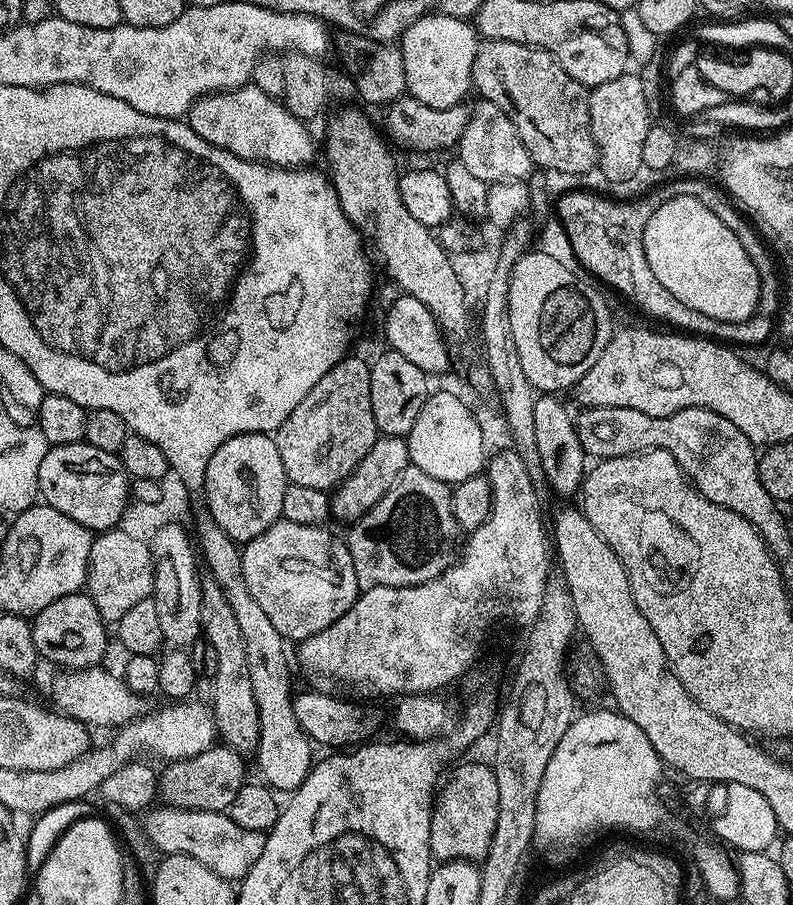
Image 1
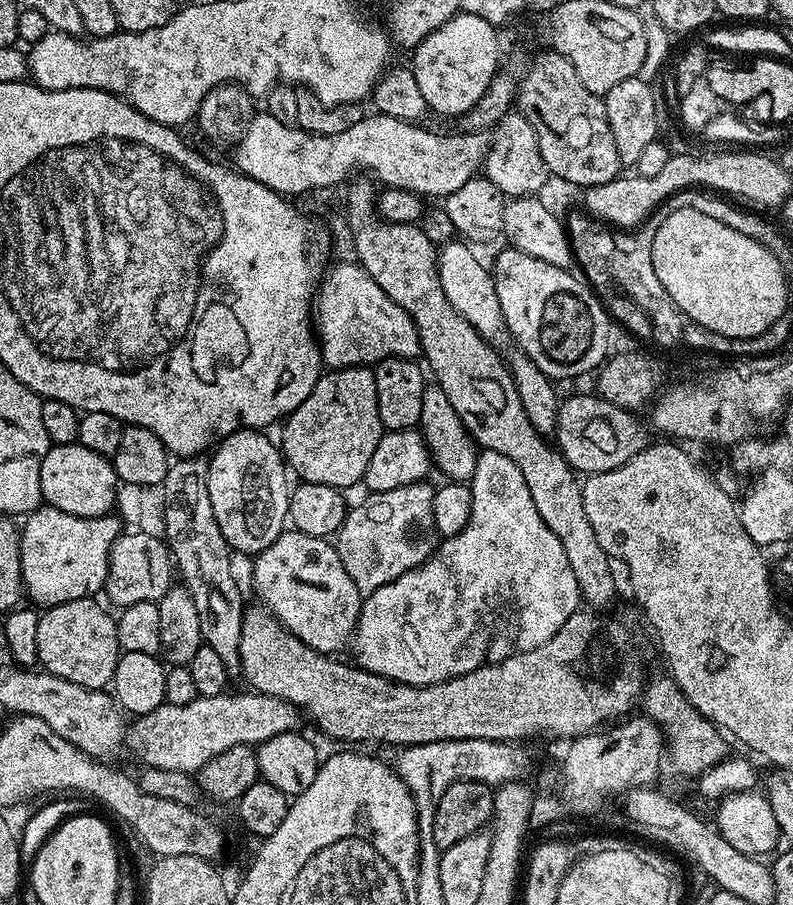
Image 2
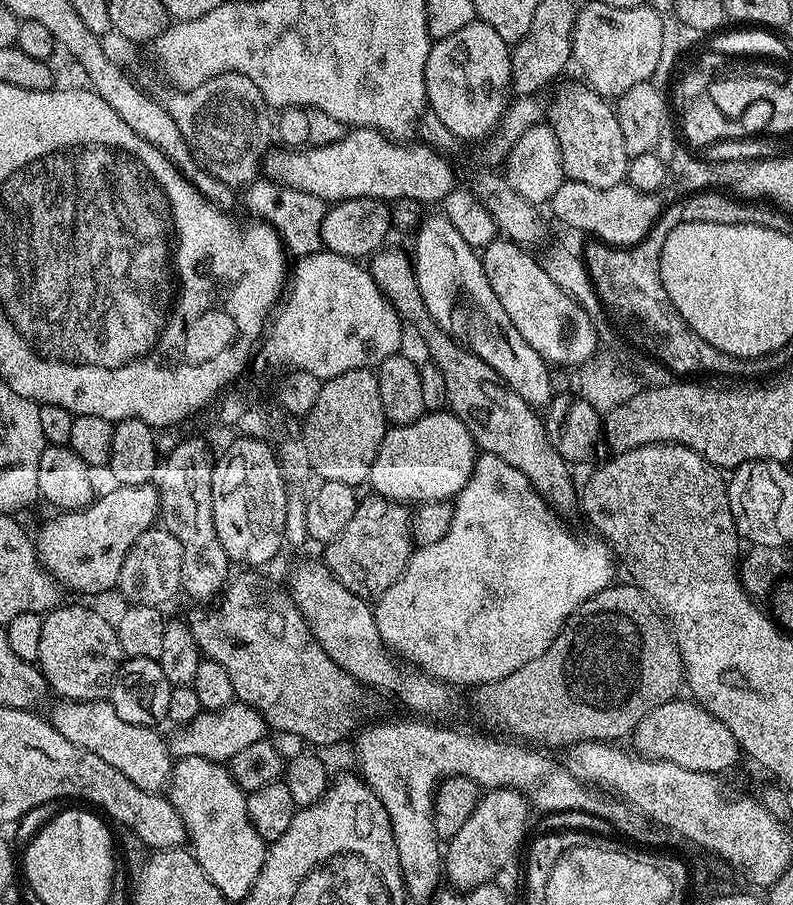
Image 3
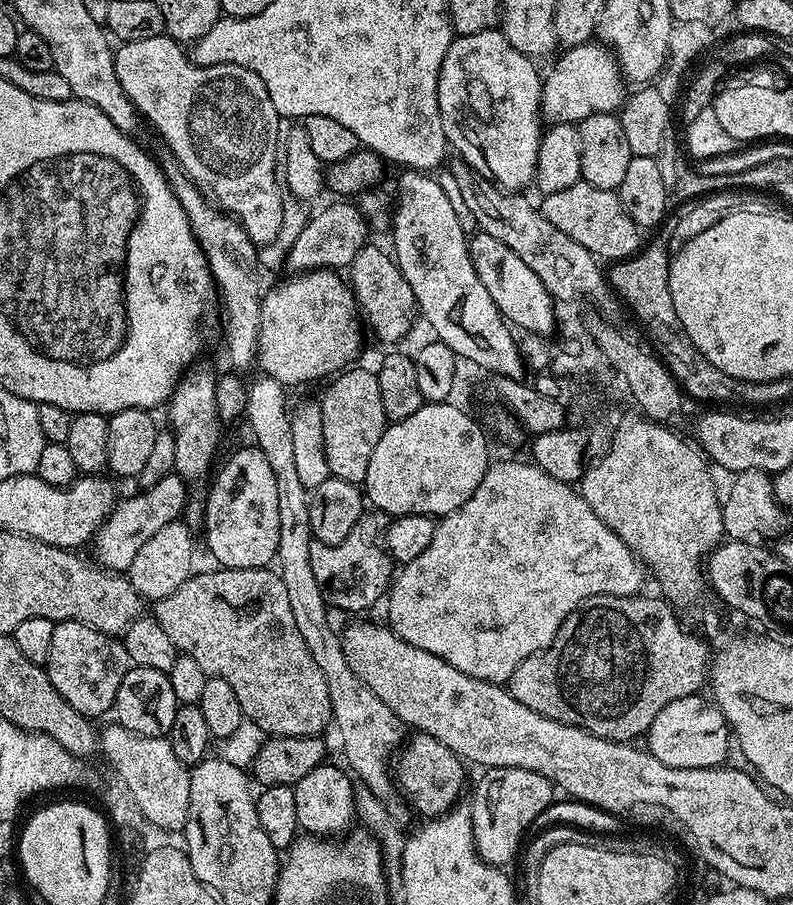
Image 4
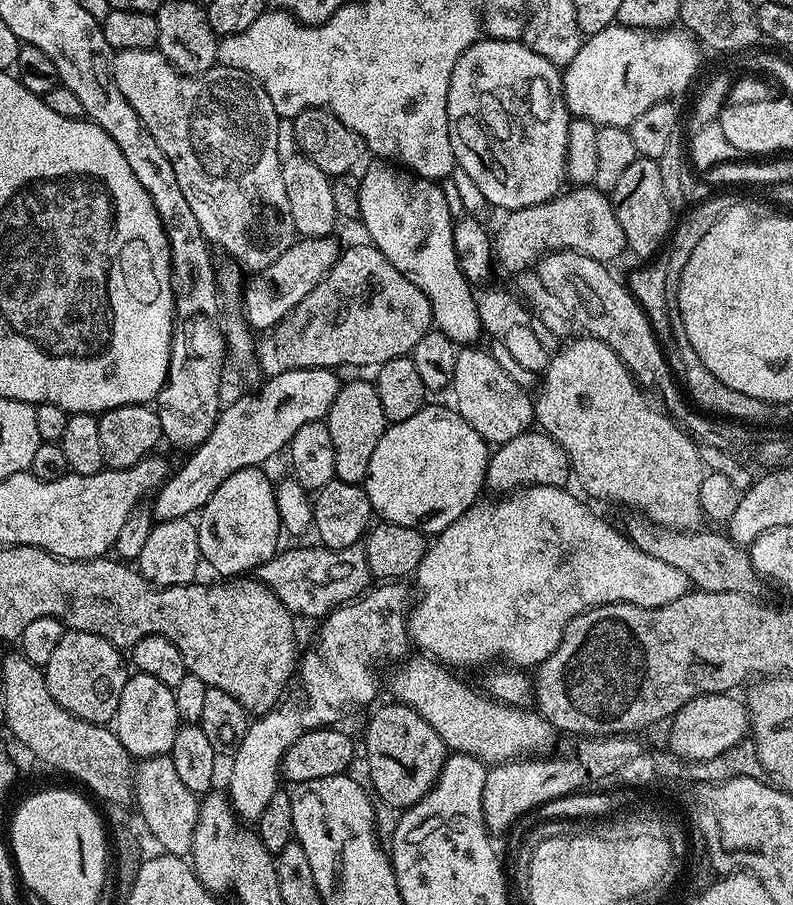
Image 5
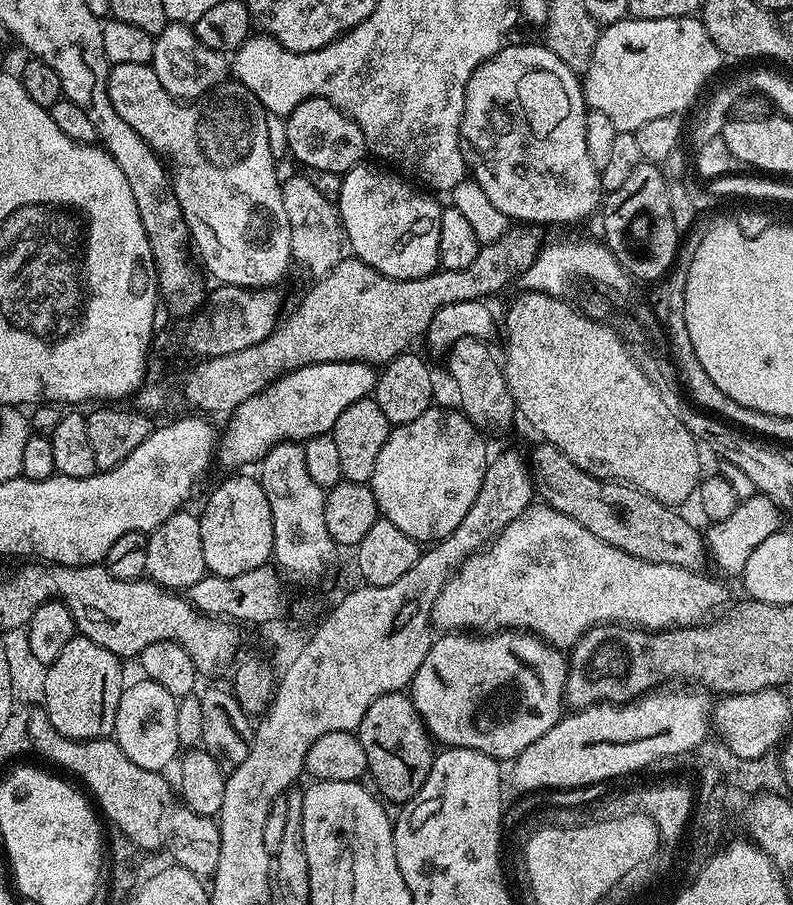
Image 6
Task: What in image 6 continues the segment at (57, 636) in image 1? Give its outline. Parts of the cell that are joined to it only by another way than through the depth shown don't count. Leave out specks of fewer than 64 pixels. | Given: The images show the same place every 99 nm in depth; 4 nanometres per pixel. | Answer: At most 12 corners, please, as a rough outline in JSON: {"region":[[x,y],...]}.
{"region":[[75,635],[47,665],[42,708],[71,740],[116,731],[121,657]]}

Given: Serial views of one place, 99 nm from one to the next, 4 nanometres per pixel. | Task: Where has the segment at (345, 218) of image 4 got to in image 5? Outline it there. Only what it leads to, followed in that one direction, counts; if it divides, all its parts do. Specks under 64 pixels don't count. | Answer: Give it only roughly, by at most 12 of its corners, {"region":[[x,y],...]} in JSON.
{"region":[[306,236],[242,292],[243,319],[271,330],[322,282],[342,251]]}

